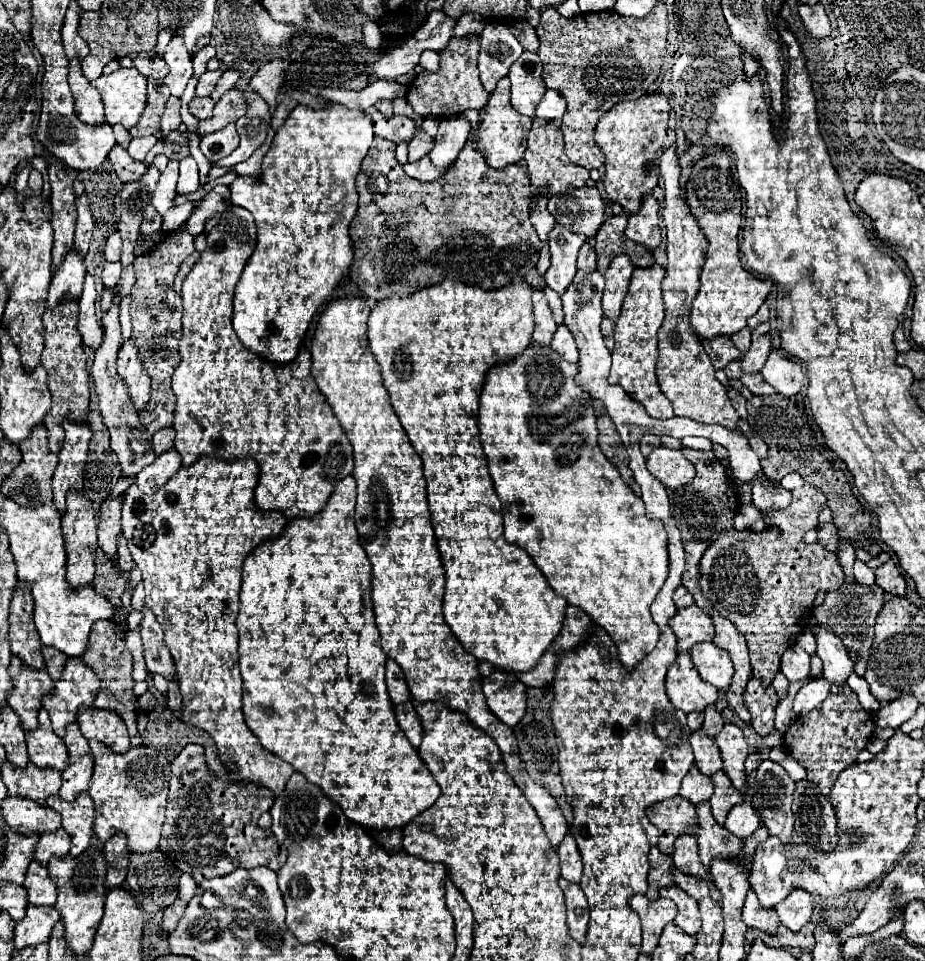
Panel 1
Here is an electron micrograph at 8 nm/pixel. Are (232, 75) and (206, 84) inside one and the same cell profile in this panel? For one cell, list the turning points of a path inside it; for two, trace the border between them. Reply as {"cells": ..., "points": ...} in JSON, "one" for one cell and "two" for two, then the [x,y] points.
{"cells":"two","points":[[210,97],[210,94],[214,91],[214,88],[218,83],[218,80],[224,75],[225,70]]}

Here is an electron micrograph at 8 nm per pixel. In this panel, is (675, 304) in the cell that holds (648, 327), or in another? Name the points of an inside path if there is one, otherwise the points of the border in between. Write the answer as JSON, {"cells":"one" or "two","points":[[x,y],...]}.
{"cells":"two","points":[[665,269],[665,278],[662,280],[661,287],[666,313],[664,321],[658,330],[658,363],[656,364],[655,371],[660,390],[672,403]]}

